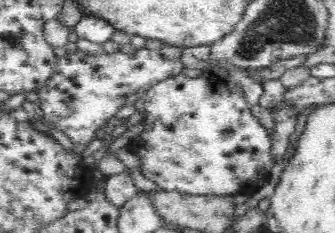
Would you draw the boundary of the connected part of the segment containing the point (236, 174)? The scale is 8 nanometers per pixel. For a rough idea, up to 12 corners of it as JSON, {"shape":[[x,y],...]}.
{"shape":[[180,72],[127,143],[160,189],[252,195],[273,167],[242,83]]}

